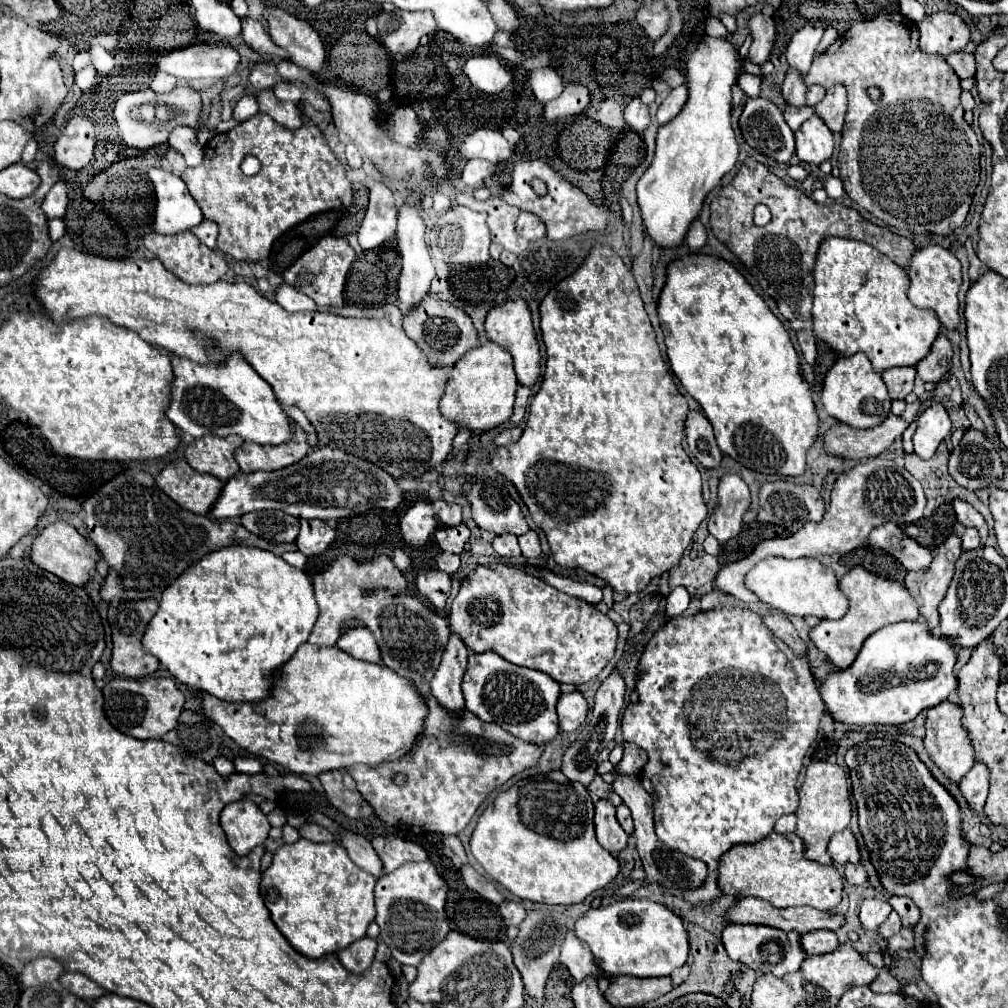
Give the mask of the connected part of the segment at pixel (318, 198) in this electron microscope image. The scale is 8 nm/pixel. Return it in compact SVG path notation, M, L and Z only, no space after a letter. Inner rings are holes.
M255 114L253 118L237 124L233 130L213 136L205 144L203 162L197 168L187 168L181 178L187 184L191 196L199 204L203 216L219 224L219 238L217 248L243 262L261 262L269 258L273 244L291 228L299 226L301 222L317 216L321 212L339 210L353 202L351 182L347 180L343 164L331 152L325 134L307 118L303 116L303 128L299 130L301 136L295 136L295 130L287 130L285 126L277 124L269 114ZM245 156L255 156L261 162L261 170L255 176L243 176L241 162Z

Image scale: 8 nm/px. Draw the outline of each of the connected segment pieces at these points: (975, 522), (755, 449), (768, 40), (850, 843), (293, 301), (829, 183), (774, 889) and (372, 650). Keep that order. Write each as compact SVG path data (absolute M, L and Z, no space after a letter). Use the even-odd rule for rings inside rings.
M959 498L953 500L953 508L955 508L955 514L957 514L957 520L959 520L963 526L973 526L973 528L977 528L979 534L981 534L981 542L985 544L985 540L987 540L987 524L985 524L983 516L981 516L969 502L959 500Z
M703 252L687 254L667 266L657 314L671 370L687 394L703 408L721 452L761 474L801 476L805 472L807 450L819 428L815 404L800 372L789 334L753 286L723 258Z
M755 14L749 20L749 28L751 28L751 36L753 36L749 60L755 64L763 64L769 58L771 46L775 42L775 24L771 18L767 18L763 14Z
M843 830L839 834L835 834L827 846L827 852L829 856L833 858L835 864L839 866L845 866L847 862L849 864L859 864L859 846L857 846L857 840L853 838L851 830Z
M289 284L277 286L273 296L275 296L275 302L281 304L287 312L313 312L313 310L317 310L317 304L309 296L301 294L299 290L295 290Z
M827 176L827 178L821 178L821 182L823 182L823 188L825 188L825 192L827 192L827 196L829 196L831 200L837 200L837 198L841 198L841 196L845 194L845 192L843 192L843 184L841 184L839 178Z
M771 832L757 844L737 844L721 856L717 866L717 886L729 896L757 896L775 908L811 906L831 910L841 902L843 882L835 866L823 866L803 856L803 842L797 834Z
M353 628L349 632L345 632L339 640L337 640L337 646L351 654L353 658L357 660L363 660L363 662L373 662L373 664L379 664L381 662L381 652L379 652L379 646L373 638L373 634L369 632L369 628Z

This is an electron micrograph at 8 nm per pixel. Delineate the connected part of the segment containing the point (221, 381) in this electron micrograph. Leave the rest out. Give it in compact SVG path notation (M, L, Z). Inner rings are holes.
M233 354L227 364L201 366L187 358L171 356L175 380L171 384L169 420L193 438L213 434L219 438L239 436L255 444L283 444L293 438L293 418L281 408L273 388L239 356Z

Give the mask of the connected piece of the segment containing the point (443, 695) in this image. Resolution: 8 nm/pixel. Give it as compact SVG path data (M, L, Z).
M449 634L441 664L431 680L431 692L441 706L453 714L461 714L465 702L461 698L461 678L467 666L469 650L459 634Z

